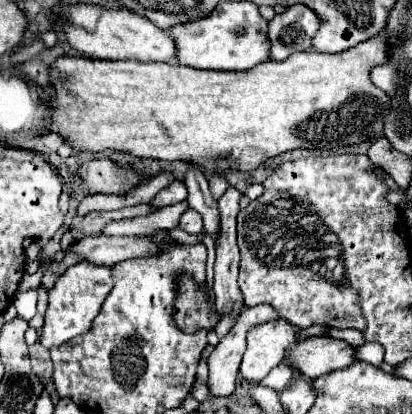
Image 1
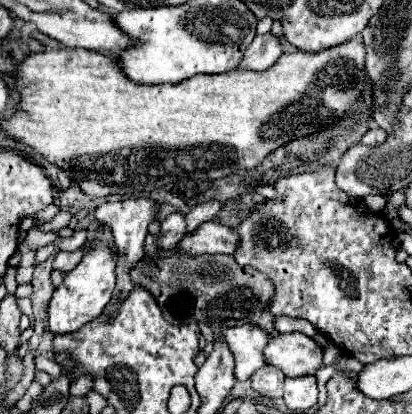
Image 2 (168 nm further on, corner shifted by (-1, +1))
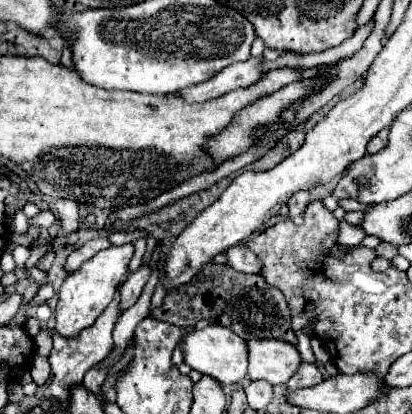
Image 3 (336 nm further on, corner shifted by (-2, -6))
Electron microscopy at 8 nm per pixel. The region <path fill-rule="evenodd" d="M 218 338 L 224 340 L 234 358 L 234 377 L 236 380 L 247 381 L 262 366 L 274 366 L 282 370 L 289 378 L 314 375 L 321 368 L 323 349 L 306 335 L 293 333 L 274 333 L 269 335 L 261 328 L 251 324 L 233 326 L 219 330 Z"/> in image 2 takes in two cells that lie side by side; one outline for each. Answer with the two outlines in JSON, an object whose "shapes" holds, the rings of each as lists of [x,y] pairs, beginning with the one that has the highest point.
{"shapes":[[[[251,324],[219,330],[218,338],[224,340],[234,358],[234,377],[247,381],[259,368],[266,365],[264,347],[270,335]]],[[[274,333],[264,347],[266,365],[282,370],[289,378],[314,375],[321,368],[323,349],[306,335]]]]}

